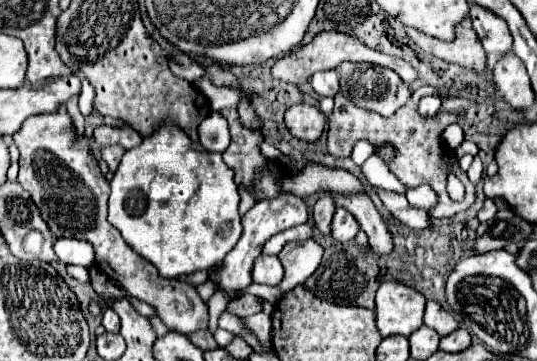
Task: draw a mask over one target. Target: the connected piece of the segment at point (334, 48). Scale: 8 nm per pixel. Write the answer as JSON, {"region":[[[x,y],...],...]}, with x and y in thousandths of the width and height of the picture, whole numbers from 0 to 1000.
{"region":[[[626,83],[596,89],[596,94],[585,100],[585,111],[577,122],[559,127],[547,144],[533,150],[529,161],[521,161],[510,177],[510,188],[507,188],[507,211],[518,216],[518,222],[529,222],[529,227],[562,233],[562,227],[577,222],[585,199],[592,199],[592,194],[618,194],[618,188],[633,183],[637,172],[693,172],[693,177],[704,177],[704,183],[719,183],[719,188],[734,194],[756,233],[767,233],[778,216],[778,199],[756,166],[745,166],[745,161],[734,161],[734,155],[711,150],[704,139],[693,139],[693,133],[678,127],[663,100],[644,94],[644,89],[626,89]]]}

